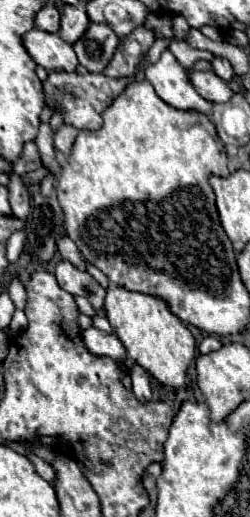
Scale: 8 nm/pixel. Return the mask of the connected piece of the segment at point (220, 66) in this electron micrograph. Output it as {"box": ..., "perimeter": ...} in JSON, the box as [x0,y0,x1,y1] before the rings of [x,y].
{"box":[212,58,234,82],"perimeter":[[[214,58],[212,60],[212,70],[224,80],[224,82],[230,82],[232,78],[234,78],[234,68],[232,68],[232,64],[226,60],[226,58]]]}

